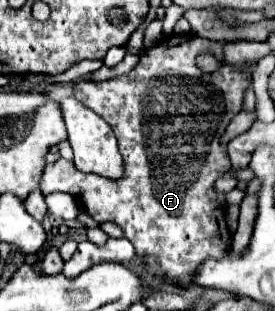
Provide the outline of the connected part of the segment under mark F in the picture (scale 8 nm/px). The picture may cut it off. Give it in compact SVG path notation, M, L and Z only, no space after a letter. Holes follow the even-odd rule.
M192 34L170 36L168 42L160 42L154 48L142 52L140 62L130 74L116 76L104 82L82 80L74 84L74 98L84 106L92 108L98 116L112 124L118 138L120 152L124 156L124 176L118 180L100 178L94 174L84 174L74 168L66 158L58 158L54 164L46 164L40 178L40 192L46 196L50 192L68 192L80 198L86 212L96 222L116 222L124 236L134 244L138 258L154 256L156 268L164 280L188 288L194 282L198 268L208 260L222 260L230 250L230 232L226 228L226 202L224 194L214 192L212 182L228 172L230 160L226 150L220 148L220 134L228 126L234 114L242 110L242 94L248 88L248 76L232 66L220 66L216 72L206 74L198 68L196 58L202 52L222 58L222 44L210 42ZM156 112L188 112L178 116L160 116Z

